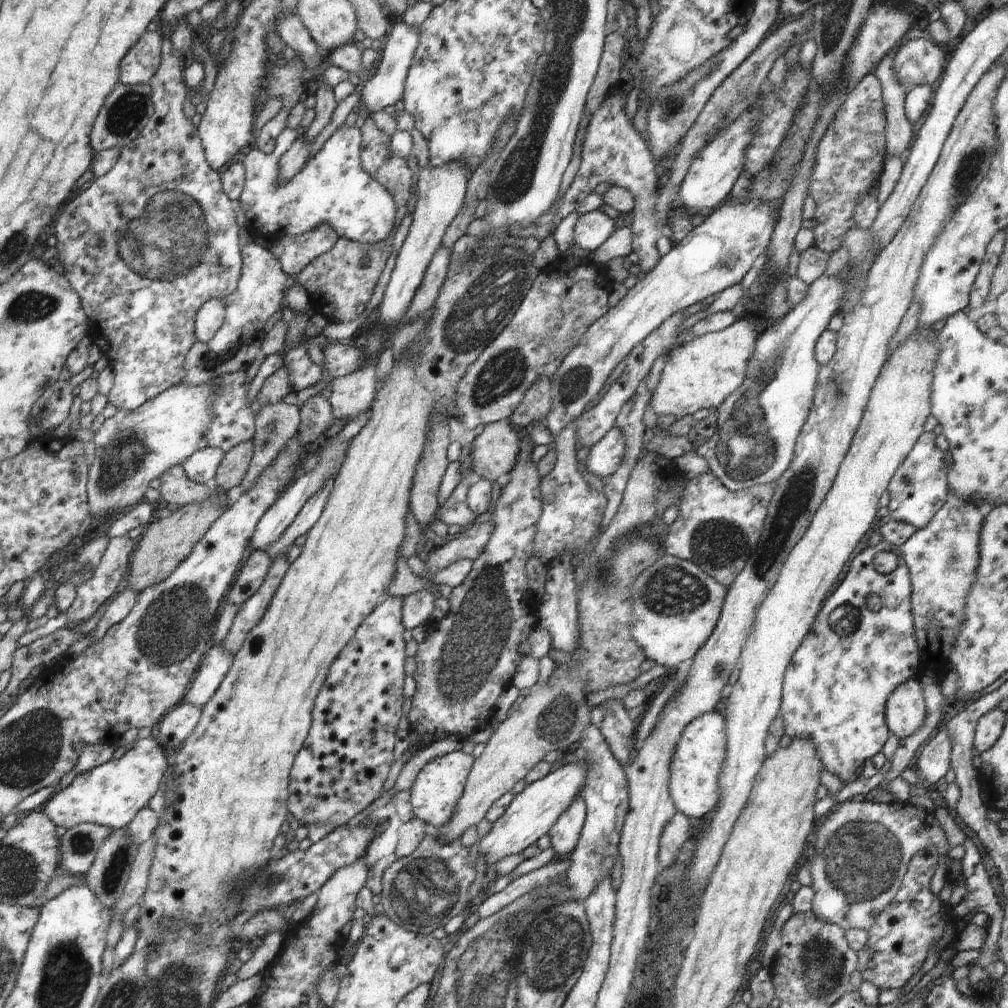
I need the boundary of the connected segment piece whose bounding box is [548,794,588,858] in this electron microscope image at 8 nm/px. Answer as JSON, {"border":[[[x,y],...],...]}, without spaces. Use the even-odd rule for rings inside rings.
{"border":[[[580,794],[570,806],[564,808],[564,812],[552,824],[548,835],[552,843],[551,848],[554,848],[557,858],[565,858],[572,850],[576,849],[586,822],[587,810]]]}

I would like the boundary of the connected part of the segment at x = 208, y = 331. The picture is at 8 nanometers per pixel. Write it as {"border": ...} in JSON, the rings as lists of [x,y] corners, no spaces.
{"border":[[[223,299],[207,300],[195,316],[196,341],[207,344],[214,338],[225,319],[225,302]]]}

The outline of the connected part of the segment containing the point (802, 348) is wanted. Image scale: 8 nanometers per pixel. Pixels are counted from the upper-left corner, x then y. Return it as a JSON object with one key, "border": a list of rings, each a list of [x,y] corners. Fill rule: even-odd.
{"border":[[[844,265],[832,276],[822,275],[808,285],[806,295],[781,318],[772,324],[761,325],[755,340],[755,349],[747,362],[742,384],[734,389],[717,408],[716,432],[701,446],[694,446],[688,436],[658,436],[651,438],[647,451],[673,459],[687,452],[695,452],[708,462],[709,471],[731,491],[751,491],[753,486],[773,483],[789,469],[795,453],[795,442],[806,422],[814,398],[820,364],[815,357],[815,344],[827,329],[828,322],[839,312],[840,301],[847,293],[847,279],[853,274],[851,266]]]}

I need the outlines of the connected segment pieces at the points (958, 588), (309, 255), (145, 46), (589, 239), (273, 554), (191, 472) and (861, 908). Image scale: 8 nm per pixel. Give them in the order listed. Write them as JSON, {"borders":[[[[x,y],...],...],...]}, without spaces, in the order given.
{"borders":[[[[950,493],[944,506],[934,515],[928,526],[917,530],[903,545],[899,546],[911,574],[911,605],[915,639],[920,657],[920,671],[916,678],[921,685],[925,678],[938,682],[950,671],[949,651],[955,645],[957,635],[964,628],[965,604],[969,597],[969,591],[977,579],[975,575],[979,565],[979,542],[982,525],[985,521],[984,513],[985,511],[979,506],[959,499],[957,494]]],[[[318,225],[303,235],[286,235],[268,249],[280,262],[282,270],[291,277],[297,275],[310,261],[328,252],[340,237],[328,225]]],[[[144,31],[120,63],[119,81],[125,85],[149,84],[159,67],[162,36],[158,31]]],[[[600,209],[582,213],[574,226],[574,242],[584,250],[595,251],[615,230],[614,219]]],[[[334,474],[332,478],[328,478],[328,482],[324,484],[324,490],[320,490],[320,492],[312,494],[312,498],[308,498],[308,502],[302,506],[302,510],[300,510],[300,513],[294,518],[292,524],[290,524],[290,526],[284,530],[282,536],[266,550],[266,554],[272,558],[272,562],[274,562],[278,556],[287,554],[288,549],[298,540],[298,537],[308,533],[312,529],[312,526],[318,522],[324,511],[326,500],[328,496],[330,496],[330,492],[332,492],[332,486],[334,485],[336,476],[337,474]]],[[[207,446],[203,450],[198,450],[184,460],[182,464],[184,473],[192,482],[211,485],[224,454],[225,452],[217,447]]],[[[848,799],[834,809],[816,825],[810,840],[814,846],[809,857],[811,888],[815,893],[811,911],[816,917],[838,926],[842,931],[860,928],[867,932],[876,922],[876,916],[879,916],[880,912],[892,903],[899,892],[912,858],[920,850],[926,850],[932,846],[938,853],[938,866],[930,878],[931,892],[938,895],[946,883],[951,883],[946,870],[946,860],[949,859],[948,840],[942,826],[936,820],[930,820],[930,812],[916,808],[908,801],[900,800],[874,803],[868,799],[861,802]]]]}

